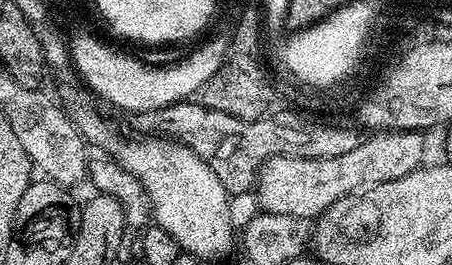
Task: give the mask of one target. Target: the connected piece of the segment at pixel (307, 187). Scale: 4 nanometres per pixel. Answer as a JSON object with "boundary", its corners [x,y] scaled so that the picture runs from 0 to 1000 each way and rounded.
{"boundary":[[[843,491],[819,528],[801,525],[785,566],[750,596],[681,604],[642,589],[604,589],[569,657],[564,736],[571,774],[600,808],[697,823],[759,747],[823,713],[836,694],[892,672],[934,630],[940,528],[929,494],[872,498]]]}

